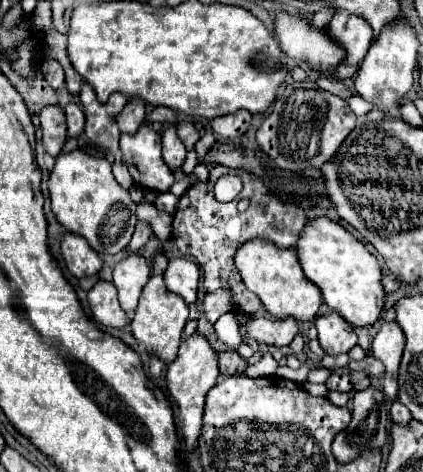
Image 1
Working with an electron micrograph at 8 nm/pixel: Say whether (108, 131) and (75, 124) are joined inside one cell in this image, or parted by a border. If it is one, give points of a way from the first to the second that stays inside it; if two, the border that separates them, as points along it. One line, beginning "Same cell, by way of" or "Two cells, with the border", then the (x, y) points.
Two cells, with the border (77, 100), (80, 103), (85, 114), (85, 128), (83, 136)

